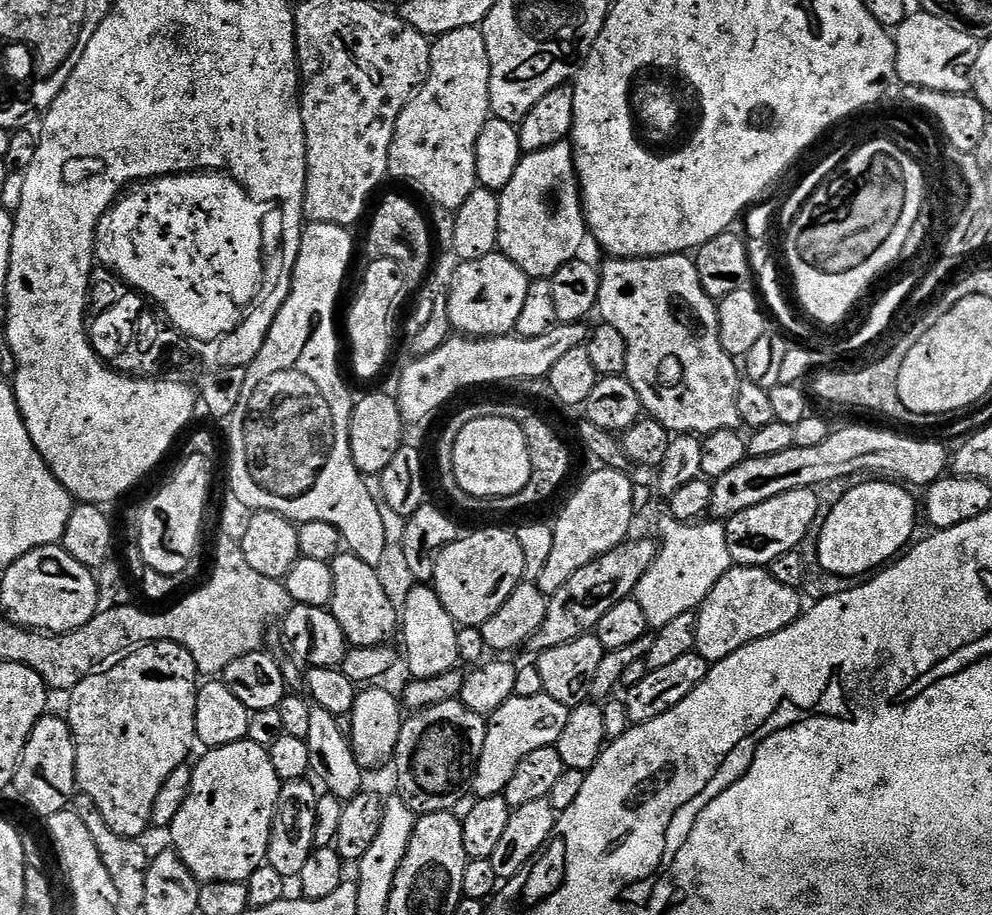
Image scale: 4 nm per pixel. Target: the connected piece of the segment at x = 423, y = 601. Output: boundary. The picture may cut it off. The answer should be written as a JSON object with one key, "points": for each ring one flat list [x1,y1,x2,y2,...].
{"points":[[416,582,413,585,402,609,402,632,403,628,404,652,402,648,402,660,406,665,407,675,411,679,434,678,438,674,453,671,460,664,458,625,446,610,446,606,442,606,435,587,424,582]]}

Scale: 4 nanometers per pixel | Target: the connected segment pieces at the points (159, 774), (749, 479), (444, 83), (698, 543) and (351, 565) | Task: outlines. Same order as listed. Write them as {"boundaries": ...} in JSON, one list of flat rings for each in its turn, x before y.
{"boundaries":[[[160,640,157,644,142,644,139,648,127,653,123,658,117,659,111,666,105,667,103,670,91,672,85,680,78,682,78,686,71,689,68,700,68,713,66,719,68,727,72,730,72,741,76,743,76,782,79,791,90,797,94,802,94,806,98,806,98,810,102,814,102,818,106,818,106,826,110,826,110,830,114,830,114,834,125,836,131,840,143,837,143,832,150,828,152,824,152,807,154,806,154,798,158,796,158,790,162,790,162,782,166,782,166,778,170,778,170,774,174,774,174,770,180,764,185,763,192,752,192,747,197,747,196,738,196,694,198,691,198,673,196,671,196,663,190,654,190,650,186,650,182,646,178,646,169,640]],[[848,424,837,432,836,429,829,431,825,440,818,442,818,446,793,446,790,450,782,450,782,454,769,454,766,458,749,456,712,484,711,515,727,518,750,506,758,506,758,502,786,494,786,490,814,489,820,483,856,473,872,472,868,474,879,474,913,489,927,489,950,468,950,448,944,445,947,443,936,438,927,439,899,436,896,432,871,428,868,424]],[[480,28,450,30,450,34,435,37,432,44,430,70,416,95,402,110,390,142,388,176,417,188,429,196,440,208,455,210,470,198,476,187,476,142,482,126,490,119,488,87,490,86,490,58]],[[665,520,664,541,659,541,656,557,646,574,636,583,634,593,634,599,638,606,642,606,642,614,646,614,646,622,652,630,666,626,666,622,674,622,678,614,695,613,710,590,714,590,718,578,733,567,723,523]],[[349,552,337,553,330,562,330,568,334,586,329,609,338,626,342,626,349,645,365,648,389,643,393,639,392,631,398,628,398,610,384,592,377,569]]]}

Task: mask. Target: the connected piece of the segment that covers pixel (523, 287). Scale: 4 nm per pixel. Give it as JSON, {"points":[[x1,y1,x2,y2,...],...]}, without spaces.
{"points":[[499,250,461,262,448,288,451,327,469,338,509,335,515,329,518,313,526,302,529,283,530,277]]}

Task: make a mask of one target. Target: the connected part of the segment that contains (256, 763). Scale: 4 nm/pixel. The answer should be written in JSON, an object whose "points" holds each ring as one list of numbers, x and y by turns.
{"points":[[239,740,221,748,209,748,203,754,205,756,192,768,190,788,172,823,170,829,170,835,172,835,171,847,179,852,182,862,190,870,190,874,194,874,194,878,200,881,201,884,209,884,210,882,238,882,242,884,247,882,250,874,254,874,254,870,261,868,268,859,268,842,270,840,270,830,272,829,272,819,274,818,274,806,278,806,278,794,280,793,282,781,278,774,274,772,269,749,258,746,252,740]]}

